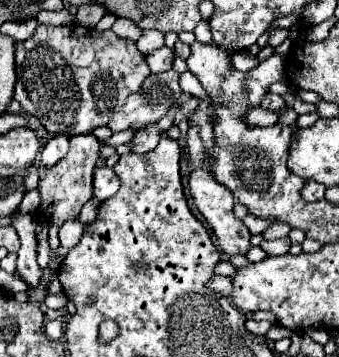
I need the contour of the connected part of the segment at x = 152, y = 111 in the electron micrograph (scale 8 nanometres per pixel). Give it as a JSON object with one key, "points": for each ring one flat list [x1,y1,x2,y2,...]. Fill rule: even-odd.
{"points":[[172,69,158,75,152,73,144,81,140,93,130,95,122,111,114,113,110,129,114,133,124,129,138,131,150,123,156,123,166,115,168,107,178,101,180,93,182,89,178,85,178,75,174,75]]}

